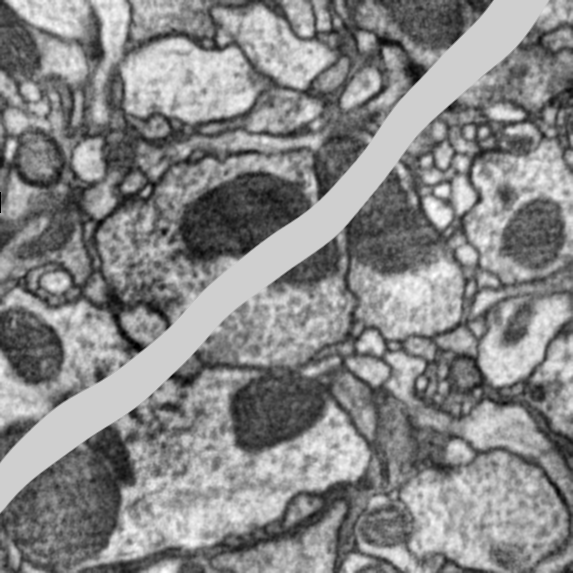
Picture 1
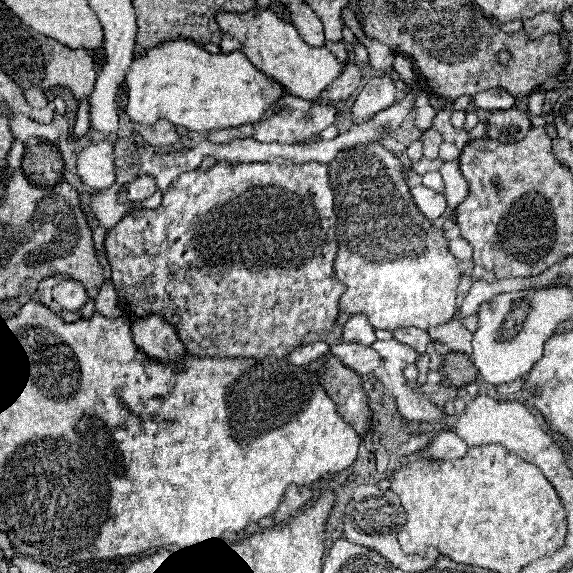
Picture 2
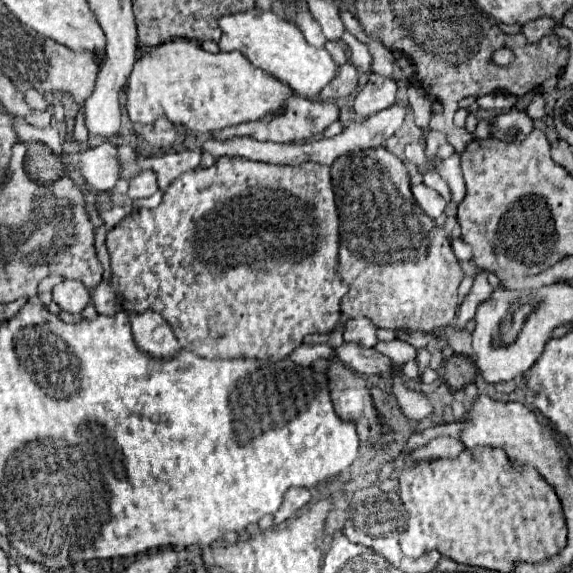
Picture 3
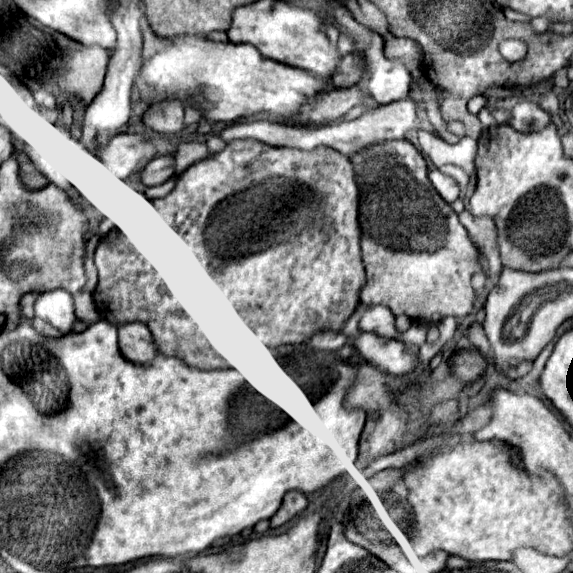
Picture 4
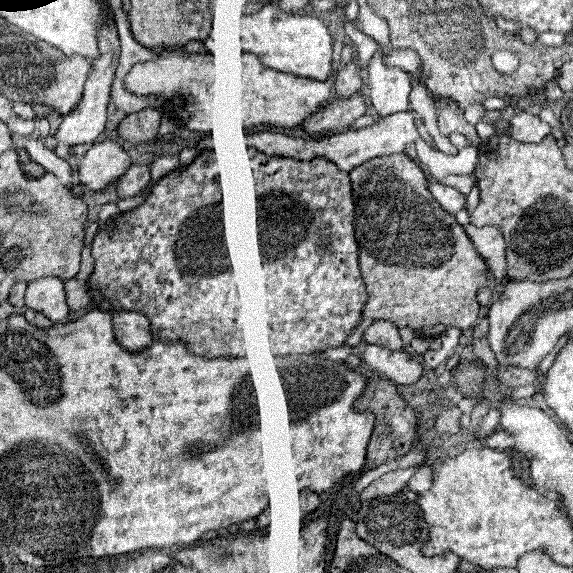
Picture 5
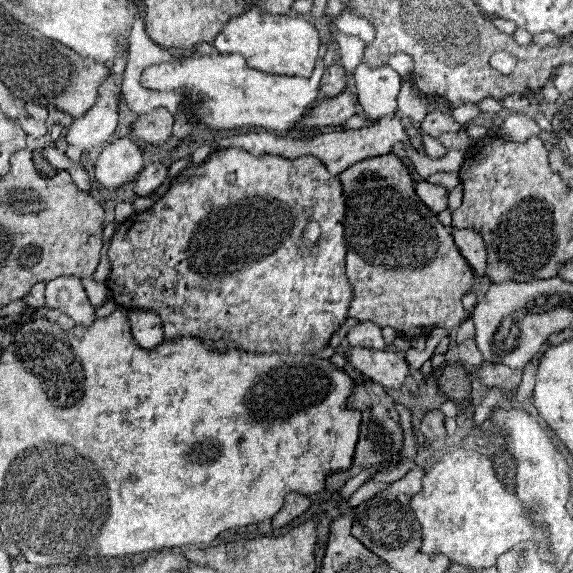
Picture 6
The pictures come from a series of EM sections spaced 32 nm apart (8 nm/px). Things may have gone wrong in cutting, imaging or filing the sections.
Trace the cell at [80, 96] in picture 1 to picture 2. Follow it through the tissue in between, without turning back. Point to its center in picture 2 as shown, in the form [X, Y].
[82, 126]

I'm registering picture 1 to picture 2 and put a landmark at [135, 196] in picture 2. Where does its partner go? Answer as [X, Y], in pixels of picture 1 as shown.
[127, 189]

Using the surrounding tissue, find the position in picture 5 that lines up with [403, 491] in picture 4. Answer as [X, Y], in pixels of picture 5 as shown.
[411, 493]

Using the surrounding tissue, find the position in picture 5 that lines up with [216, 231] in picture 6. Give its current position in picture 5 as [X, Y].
[201, 232]

